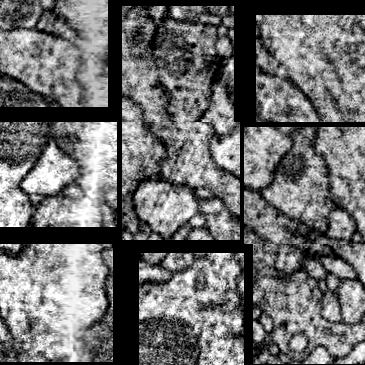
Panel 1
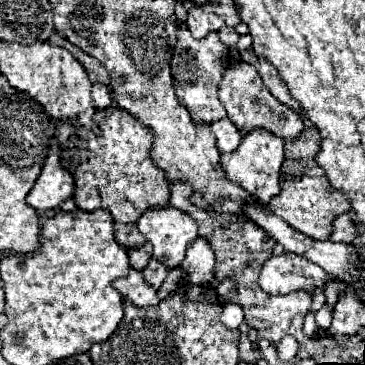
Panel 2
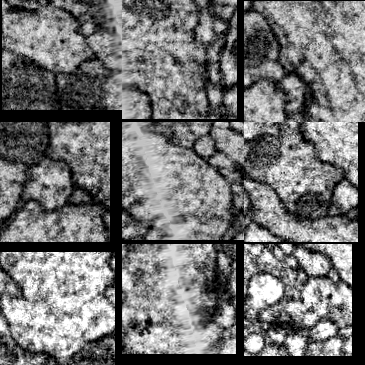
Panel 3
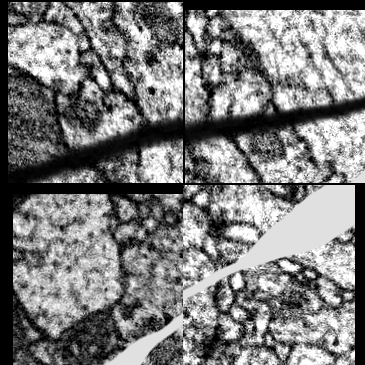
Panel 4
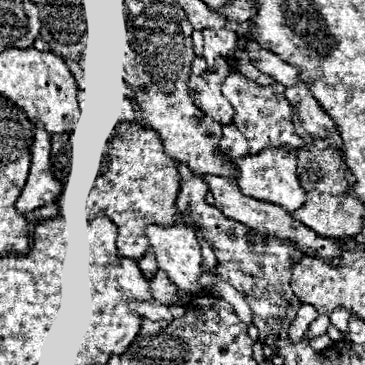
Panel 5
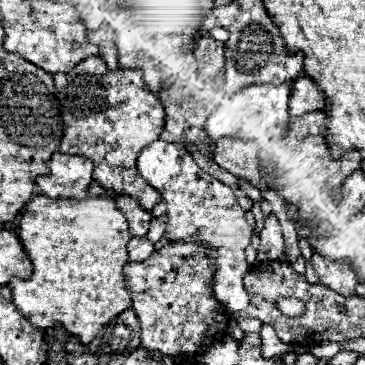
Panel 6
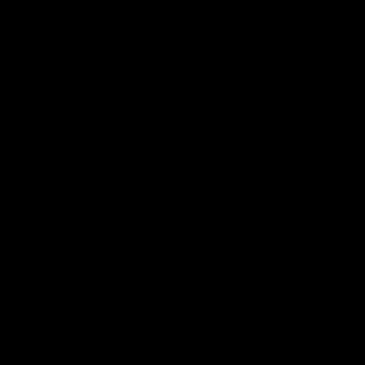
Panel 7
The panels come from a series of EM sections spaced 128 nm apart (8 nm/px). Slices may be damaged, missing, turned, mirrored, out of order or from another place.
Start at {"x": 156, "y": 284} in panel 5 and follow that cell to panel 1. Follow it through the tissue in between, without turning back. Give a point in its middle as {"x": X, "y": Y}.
{"x": 179, "y": 259}

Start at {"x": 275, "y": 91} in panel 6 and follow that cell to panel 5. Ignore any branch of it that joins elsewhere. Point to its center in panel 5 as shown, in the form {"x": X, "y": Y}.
{"x": 270, "y": 177}

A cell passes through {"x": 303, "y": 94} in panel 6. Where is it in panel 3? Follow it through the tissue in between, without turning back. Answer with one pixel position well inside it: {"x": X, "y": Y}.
{"x": 296, "y": 89}

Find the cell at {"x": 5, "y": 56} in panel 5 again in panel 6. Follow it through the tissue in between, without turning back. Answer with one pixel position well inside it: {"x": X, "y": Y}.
{"x": 49, "y": 35}

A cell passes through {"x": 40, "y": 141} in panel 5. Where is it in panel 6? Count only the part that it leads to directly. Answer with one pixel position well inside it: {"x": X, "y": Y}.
{"x": 69, "y": 177}

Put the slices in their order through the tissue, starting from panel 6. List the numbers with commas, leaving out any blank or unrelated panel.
6, 3, 4, 1, 2, 5

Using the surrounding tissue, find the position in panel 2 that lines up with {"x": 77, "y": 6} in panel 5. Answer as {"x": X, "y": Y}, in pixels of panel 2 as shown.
{"x": 94, "y": 9}

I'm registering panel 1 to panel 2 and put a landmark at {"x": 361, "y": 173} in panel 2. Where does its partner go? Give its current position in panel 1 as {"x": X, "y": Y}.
{"x": 362, "y": 169}

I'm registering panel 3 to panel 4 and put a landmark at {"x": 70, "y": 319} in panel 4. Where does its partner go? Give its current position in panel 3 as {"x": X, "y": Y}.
{"x": 68, "y": 352}

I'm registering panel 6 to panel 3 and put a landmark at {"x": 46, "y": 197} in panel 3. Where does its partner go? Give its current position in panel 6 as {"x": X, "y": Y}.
{"x": 62, "y": 194}

